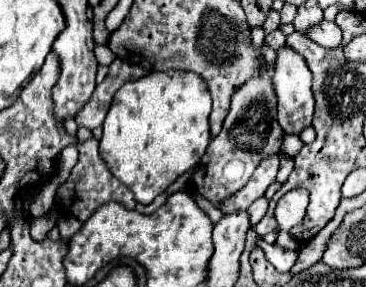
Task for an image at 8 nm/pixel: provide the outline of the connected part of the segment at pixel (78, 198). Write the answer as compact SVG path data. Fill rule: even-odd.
M94 137L88 139L88 141L84 141L80 145L78 163L74 165L74 169L72 169L70 177L66 179L66 183L60 185L60 189L56 193L56 201L60 203L60 207L64 211L74 213L82 221L86 221L100 205L110 203L110 201L120 201L126 209L134 209L134 205L136 205L134 195L130 195L130 189L126 185L122 185L118 179L114 179L114 175L110 173L106 161L100 157L100 153L98 153L98 141Z

